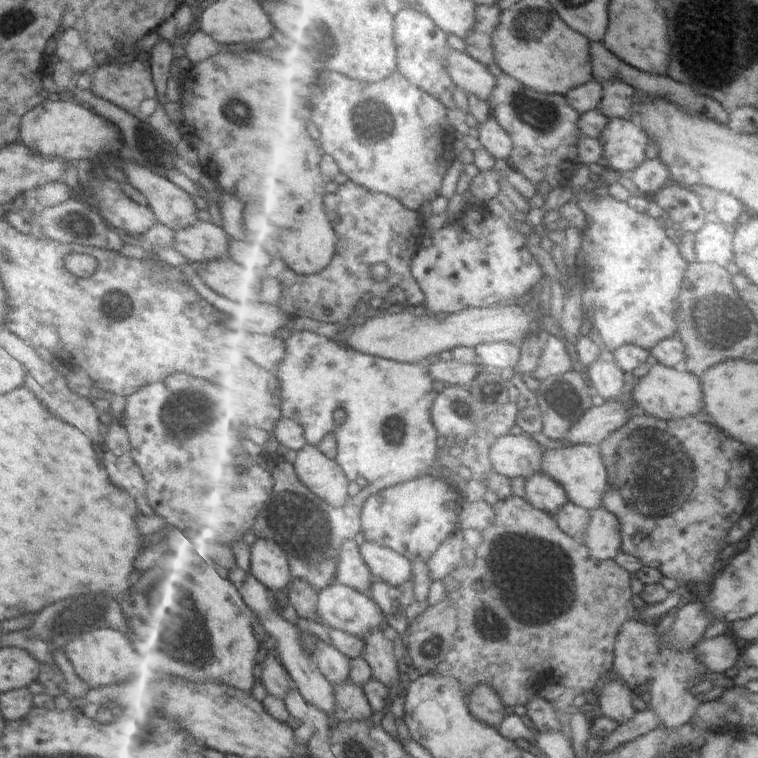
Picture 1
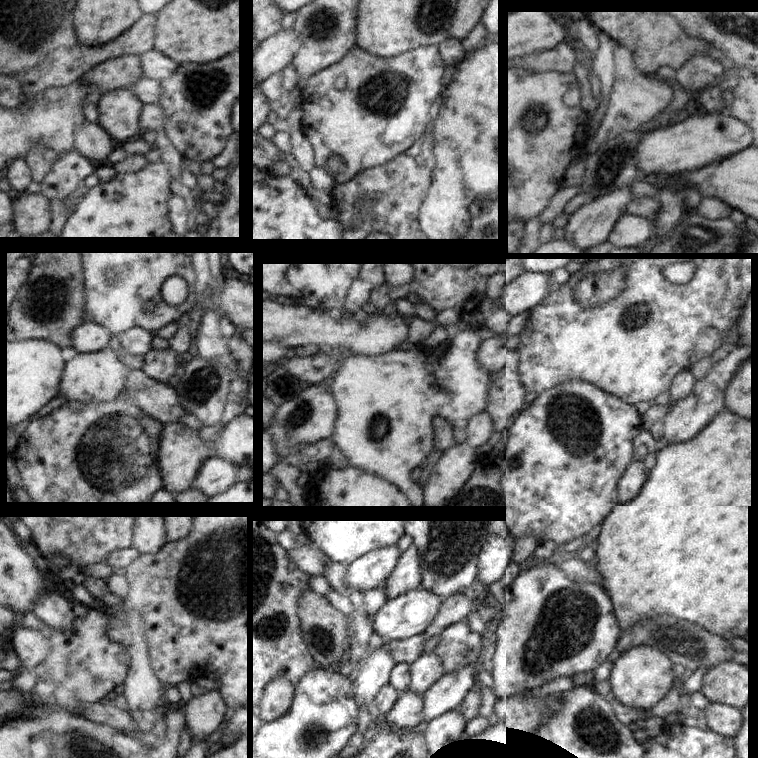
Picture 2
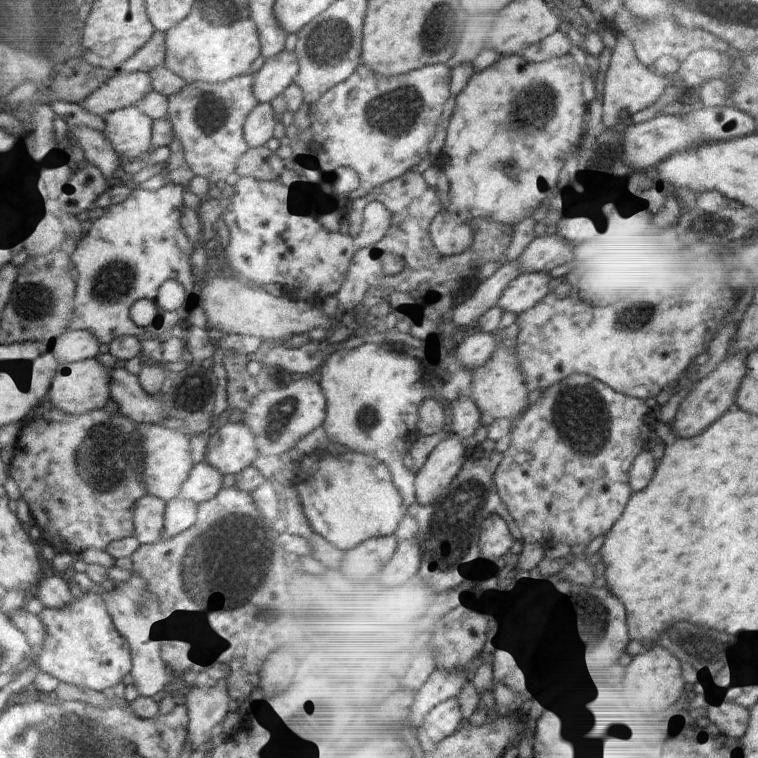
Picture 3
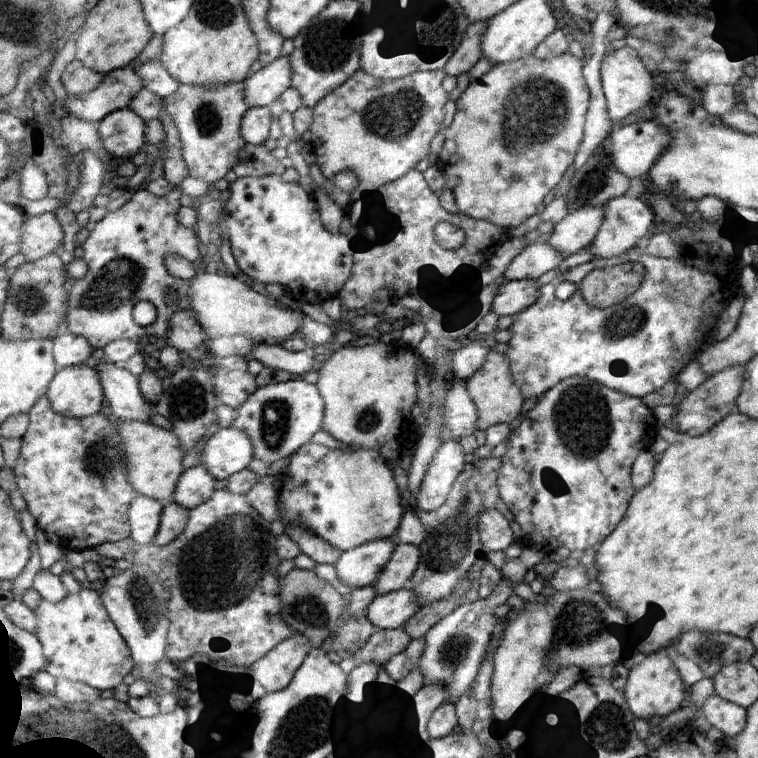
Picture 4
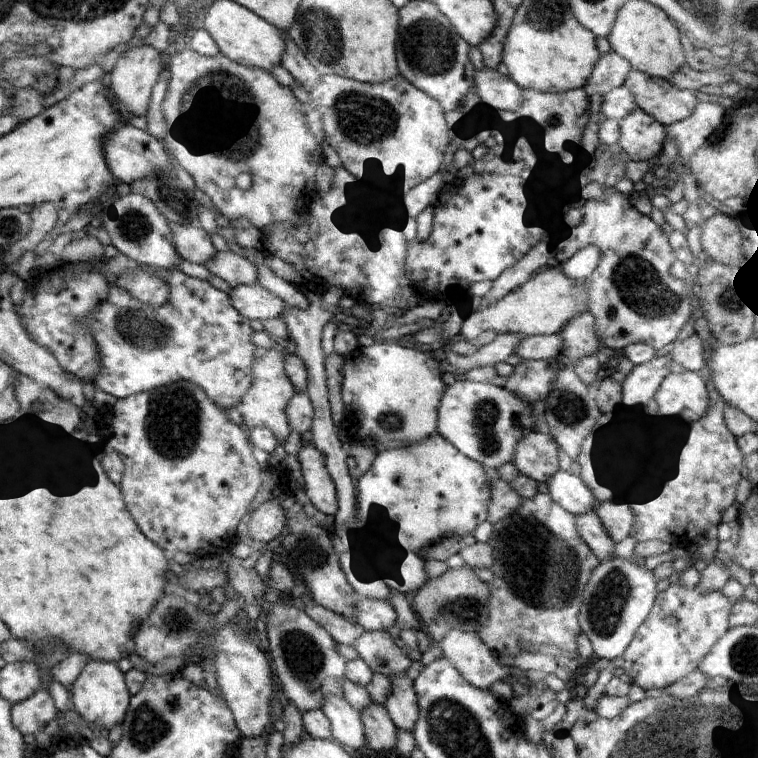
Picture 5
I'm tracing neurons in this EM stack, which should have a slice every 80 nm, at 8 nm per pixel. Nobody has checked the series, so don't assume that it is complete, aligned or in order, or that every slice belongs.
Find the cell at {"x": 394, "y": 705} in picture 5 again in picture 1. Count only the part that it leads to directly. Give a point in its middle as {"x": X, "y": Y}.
{"x": 378, "y": 653}

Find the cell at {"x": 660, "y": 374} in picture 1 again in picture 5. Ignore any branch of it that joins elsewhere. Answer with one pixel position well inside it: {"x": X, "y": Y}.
{"x": 683, "y": 396}

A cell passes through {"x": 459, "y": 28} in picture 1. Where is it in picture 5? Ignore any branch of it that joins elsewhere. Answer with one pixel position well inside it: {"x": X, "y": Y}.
{"x": 471, "y": 17}

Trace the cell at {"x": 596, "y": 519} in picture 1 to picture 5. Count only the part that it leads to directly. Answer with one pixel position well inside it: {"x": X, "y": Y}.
{"x": 614, "y": 515}

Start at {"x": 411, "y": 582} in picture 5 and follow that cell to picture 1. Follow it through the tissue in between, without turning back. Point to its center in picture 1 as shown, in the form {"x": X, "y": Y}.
{"x": 387, "y": 567}

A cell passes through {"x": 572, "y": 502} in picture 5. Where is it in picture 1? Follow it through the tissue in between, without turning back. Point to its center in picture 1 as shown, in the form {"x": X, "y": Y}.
{"x": 544, "y": 495}

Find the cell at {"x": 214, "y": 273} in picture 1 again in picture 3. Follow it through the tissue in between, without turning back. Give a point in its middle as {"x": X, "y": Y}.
{"x": 527, "y": 290}

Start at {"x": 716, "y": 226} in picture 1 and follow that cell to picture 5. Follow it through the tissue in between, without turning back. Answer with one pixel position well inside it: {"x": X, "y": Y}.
{"x": 719, "y": 239}

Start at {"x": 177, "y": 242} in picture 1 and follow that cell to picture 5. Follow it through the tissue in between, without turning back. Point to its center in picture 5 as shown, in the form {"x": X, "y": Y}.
{"x": 236, "y": 270}

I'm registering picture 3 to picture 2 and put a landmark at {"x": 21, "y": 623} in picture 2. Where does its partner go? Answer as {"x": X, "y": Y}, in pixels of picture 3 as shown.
{"x": 27, "y": 612}

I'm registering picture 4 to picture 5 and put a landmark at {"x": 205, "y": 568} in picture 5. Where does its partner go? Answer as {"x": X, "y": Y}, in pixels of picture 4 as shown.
{"x": 552, "y": 568}

